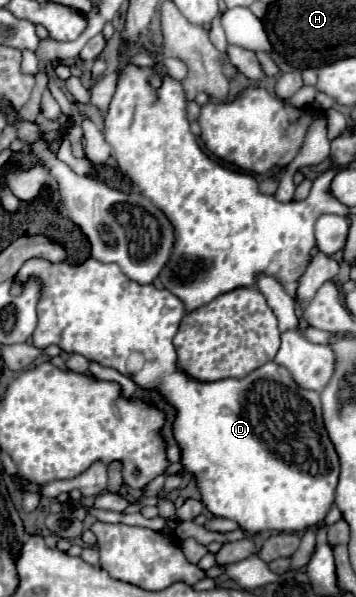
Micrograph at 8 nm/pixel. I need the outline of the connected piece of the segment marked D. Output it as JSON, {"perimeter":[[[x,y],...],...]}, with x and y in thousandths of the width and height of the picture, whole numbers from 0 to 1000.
{"perimeter":[[[247,432],[225,446],[197,446],[191,439],[135,442],[129,436],[79,436],[45,462],[45,489],[56,489],[56,476],[79,462],[112,462],[124,476],[107,509],[101,566],[90,566],[90,576],[112,586],[157,576],[185,590],[230,593],[247,603],[371,630],[371,637],[382,637],[382,643],[399,650],[438,650],[449,660],[461,660],[461,667],[500,690],[489,730],[511,750],[517,784],[551,797],[567,841],[601,864],[646,868],[691,891],[781,888],[848,894],[865,884],[910,878],[910,868],[938,844],[955,774],[910,720],[893,657],[843,650],[820,637],[815,623],[787,616],[775,606],[719,616],[685,637],[539,637],[528,626],[500,620],[494,586],[483,576],[506,536],[517,533],[517,509],[472,486],[444,486],[427,476],[399,479],[360,469],[331,442],[292,442],[264,432]]]}

